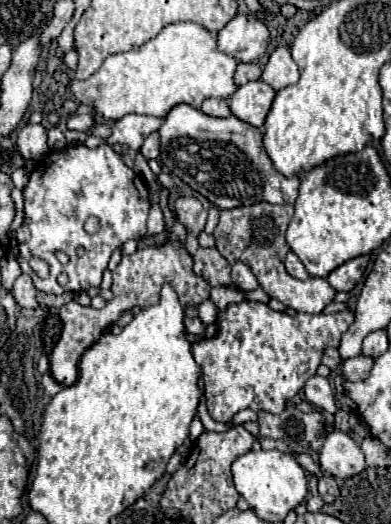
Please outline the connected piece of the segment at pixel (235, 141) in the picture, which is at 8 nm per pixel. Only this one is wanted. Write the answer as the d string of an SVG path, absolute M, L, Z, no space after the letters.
M178 104L168 112L160 128L160 140L162 164L218 208L250 206L256 202L294 204L298 198L300 178L282 176L262 146L262 132L236 116L214 118L188 104Z

